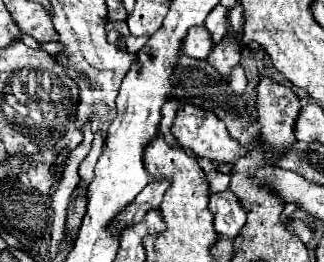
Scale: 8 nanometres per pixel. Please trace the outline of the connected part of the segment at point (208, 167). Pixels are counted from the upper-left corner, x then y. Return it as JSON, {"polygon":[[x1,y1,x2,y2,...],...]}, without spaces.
{"polygon":[[197,157,197,163,199,163,201,169,205,171,205,177,207,177,207,181,209,181,211,193,221,193,221,191,225,191,225,189,229,187,231,177,225,175,225,173,221,173,221,171,217,171,215,161,203,161,203,157]]}

